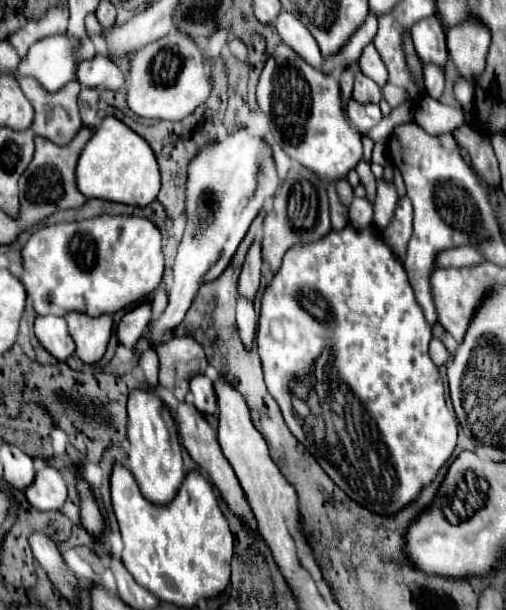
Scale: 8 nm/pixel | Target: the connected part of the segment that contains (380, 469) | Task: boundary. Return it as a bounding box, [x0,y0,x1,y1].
[257,224,457,514]

